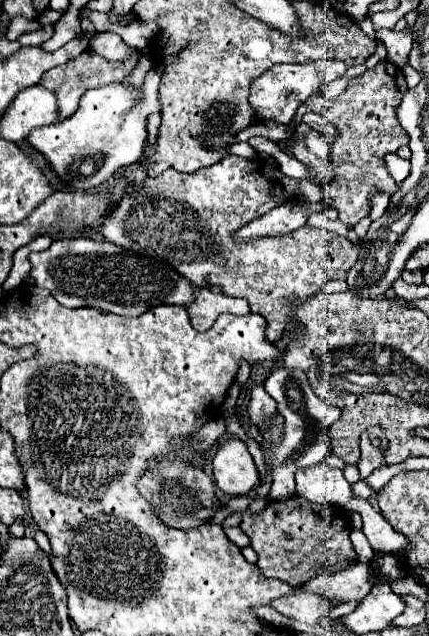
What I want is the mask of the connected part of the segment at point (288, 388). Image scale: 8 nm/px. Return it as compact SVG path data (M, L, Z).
M277 369L273 371L265 383L263 383L265 391L277 401L277 409L285 419L285 435L283 435L283 443L275 445L271 455L269 455L269 463L271 463L271 489L269 489L269 497L273 501L283 501L285 497L293 497L295 495L295 471L301 467L309 467L315 463L321 463L329 451L329 437L327 437L327 429L339 419L339 411L333 409L331 405L323 403L311 389L307 375L299 369Z

